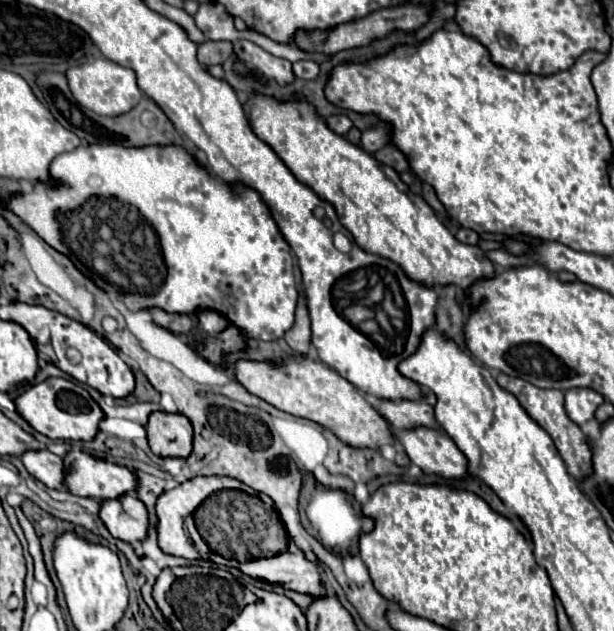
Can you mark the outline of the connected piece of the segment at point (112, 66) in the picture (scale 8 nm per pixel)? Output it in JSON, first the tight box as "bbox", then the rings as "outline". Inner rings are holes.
{"bbox":[65,58,141,116],"outline":[[[97,58],[93,62],[73,66],[65,72],[65,76],[67,76],[69,90],[71,90],[73,98],[81,106],[85,106],[85,108],[89,108],[89,110],[93,110],[95,114],[101,114],[101,116],[123,114],[123,112],[131,110],[133,106],[137,106],[137,102],[141,100],[141,90],[135,84],[135,72],[131,68],[119,66],[119,64],[105,60],[105,58]]]}

